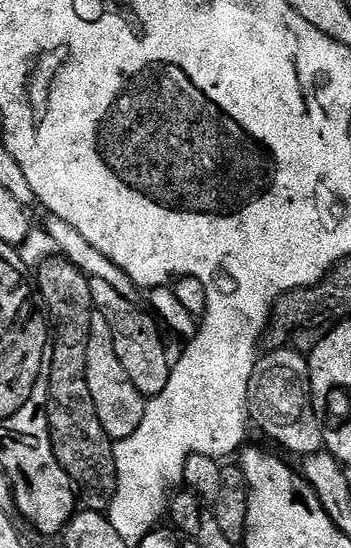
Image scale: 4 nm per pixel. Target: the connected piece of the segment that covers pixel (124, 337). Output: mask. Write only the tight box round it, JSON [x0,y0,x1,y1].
[90,278,173,398]

